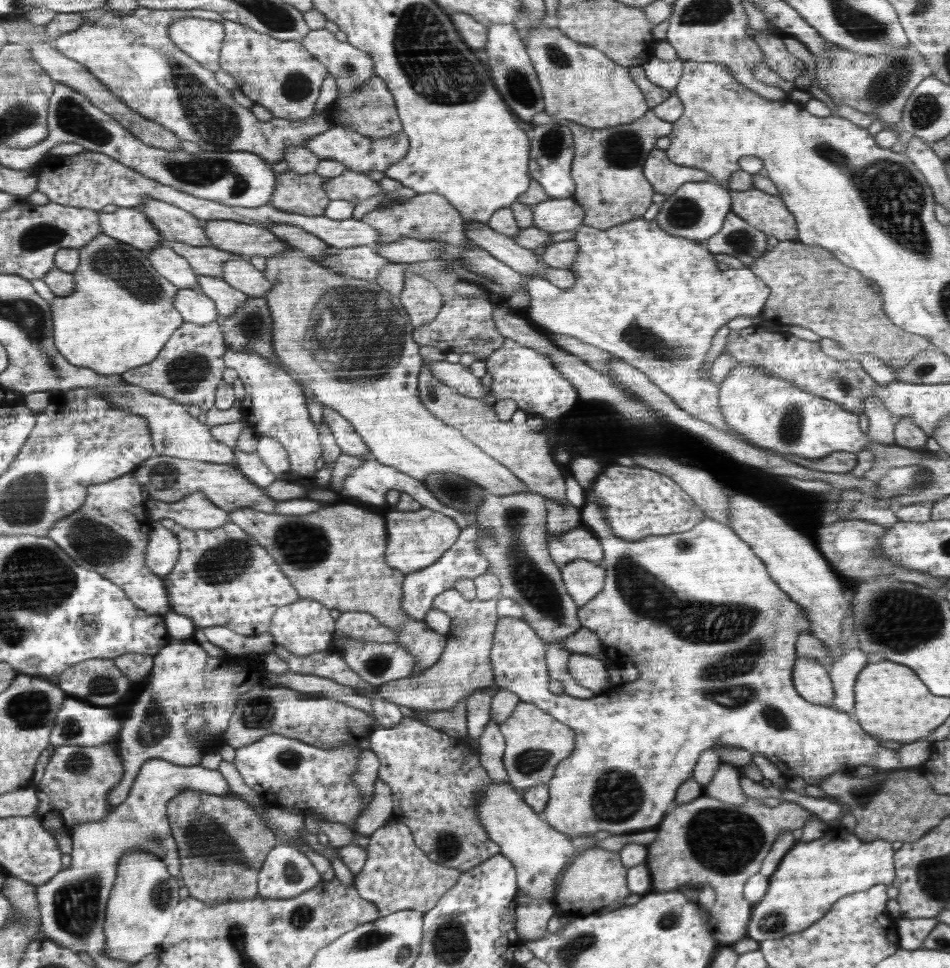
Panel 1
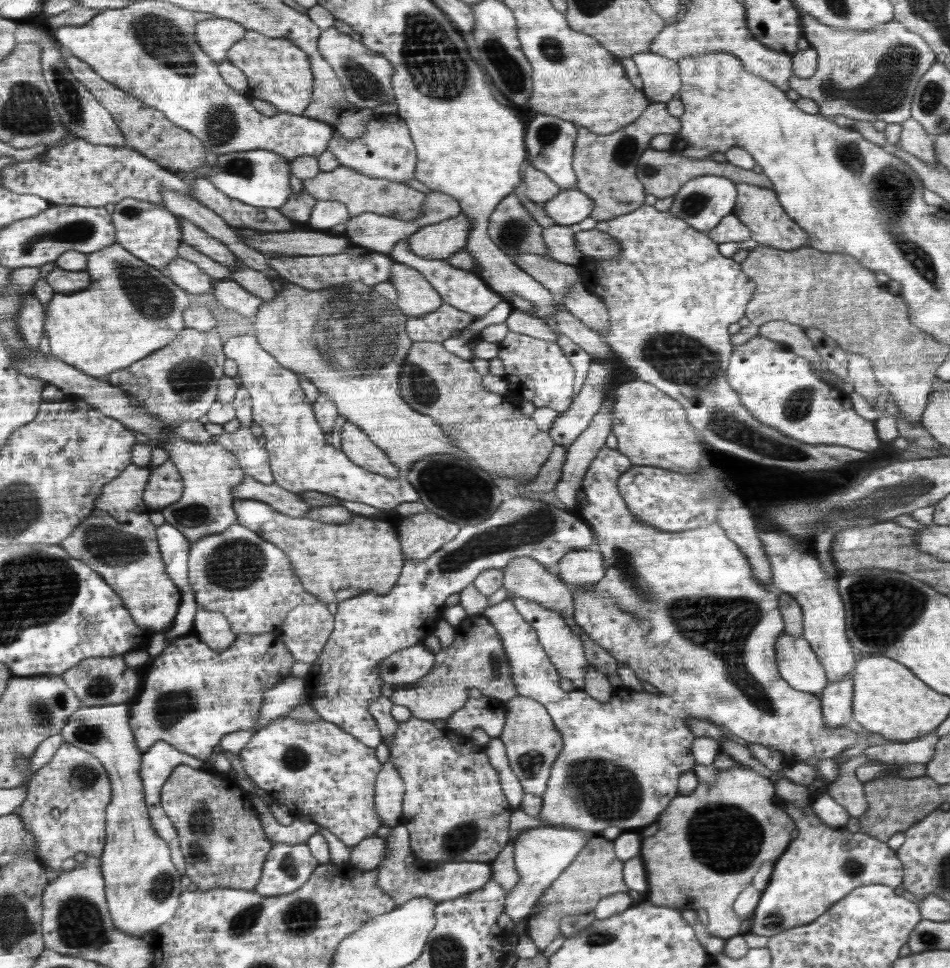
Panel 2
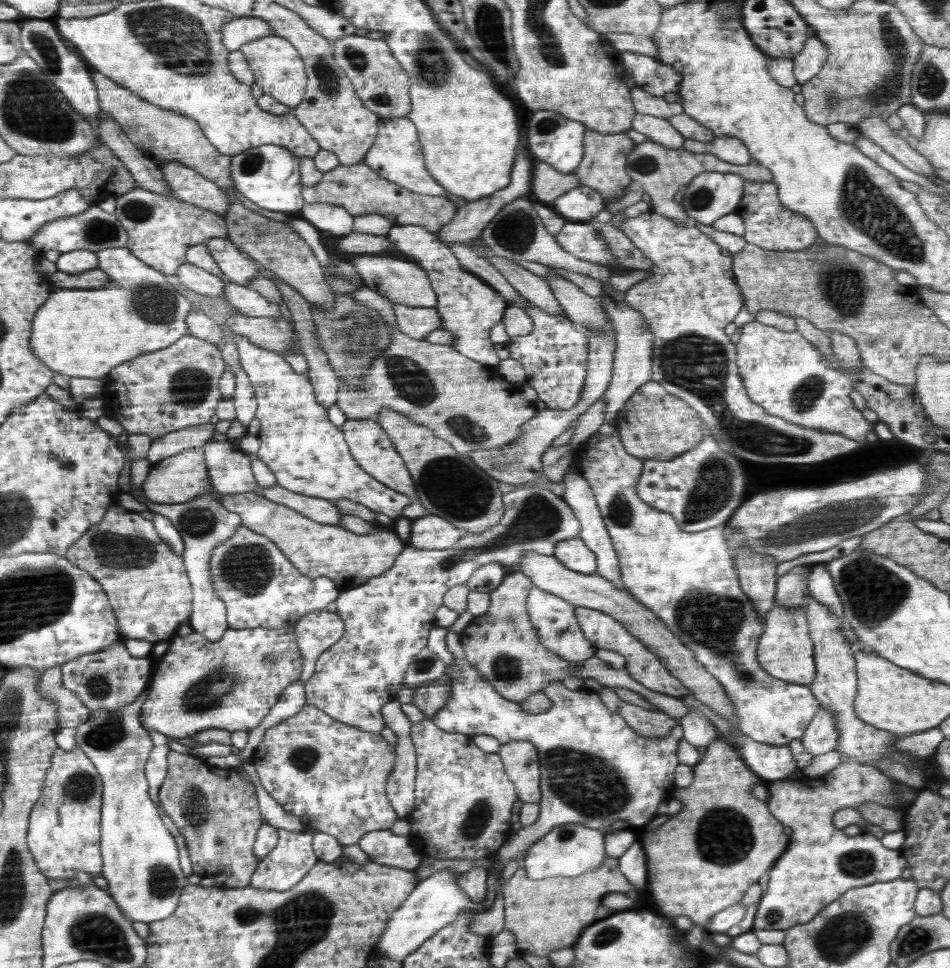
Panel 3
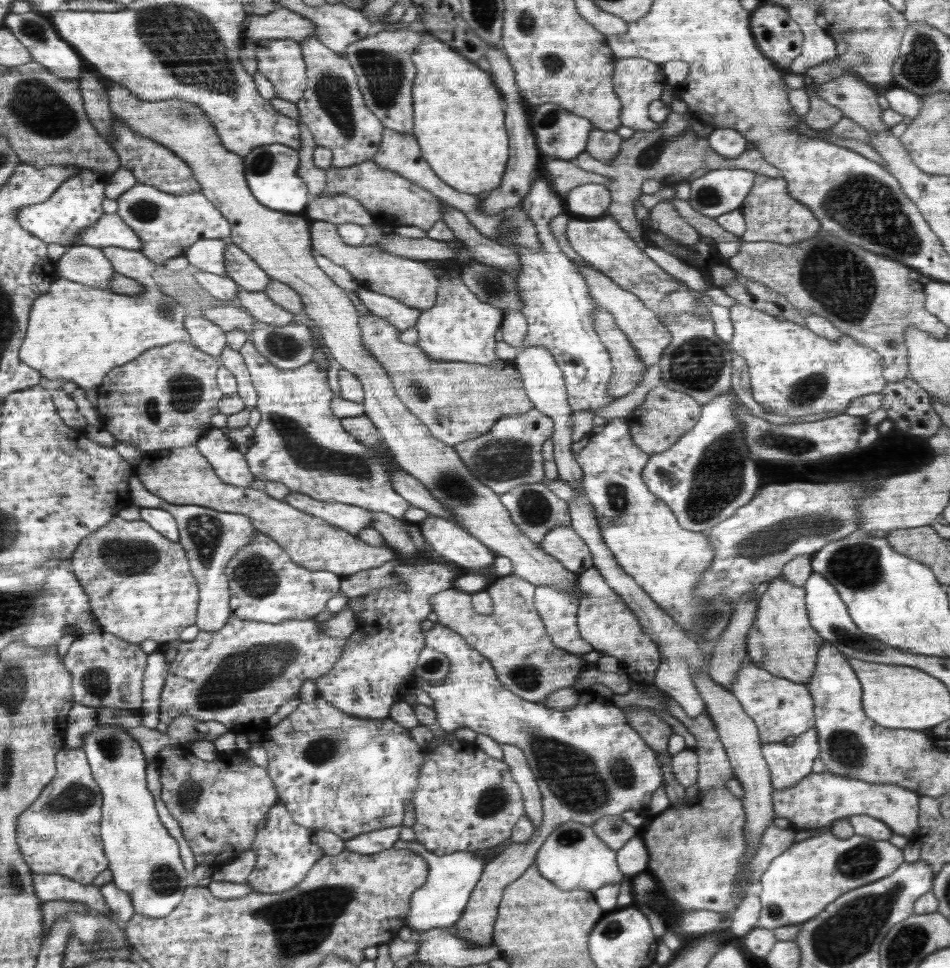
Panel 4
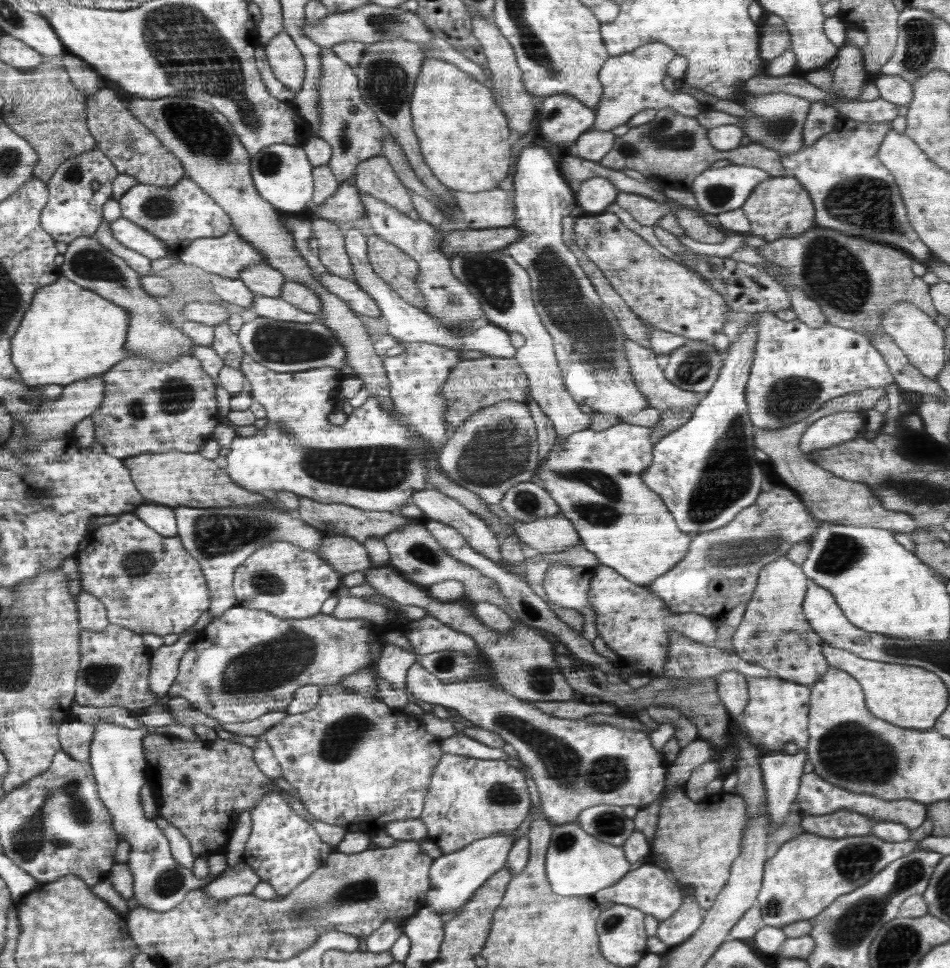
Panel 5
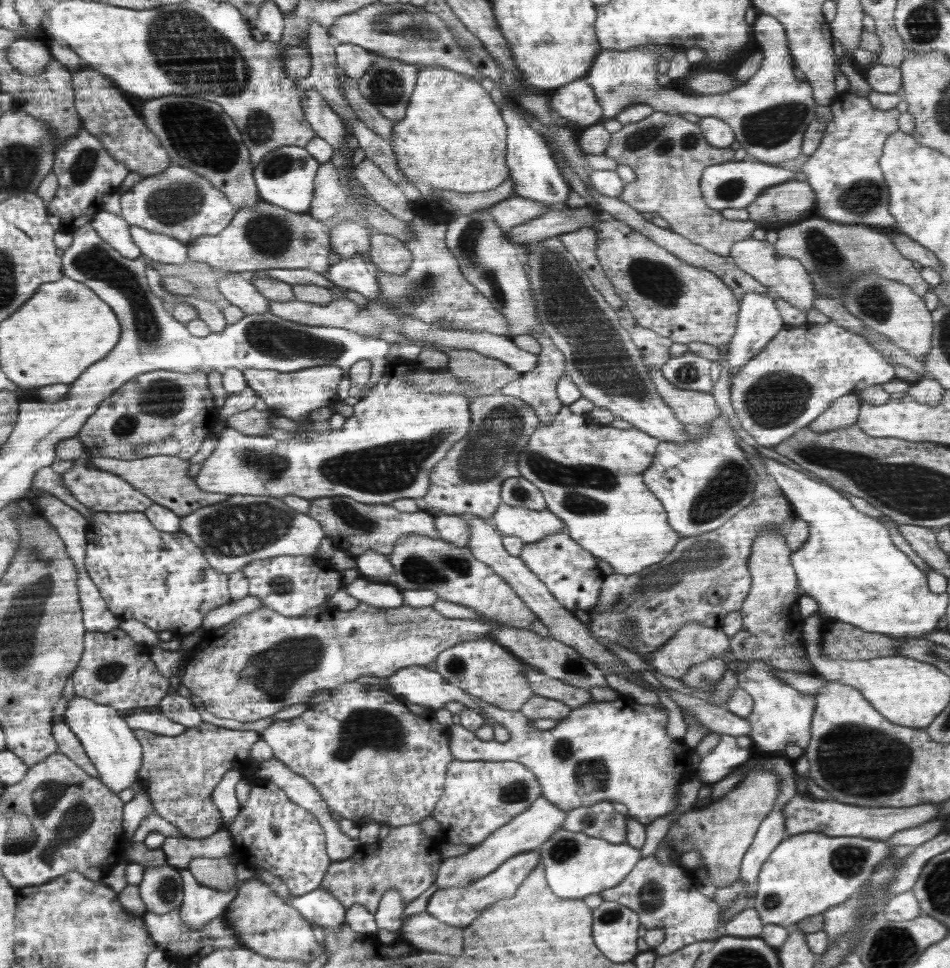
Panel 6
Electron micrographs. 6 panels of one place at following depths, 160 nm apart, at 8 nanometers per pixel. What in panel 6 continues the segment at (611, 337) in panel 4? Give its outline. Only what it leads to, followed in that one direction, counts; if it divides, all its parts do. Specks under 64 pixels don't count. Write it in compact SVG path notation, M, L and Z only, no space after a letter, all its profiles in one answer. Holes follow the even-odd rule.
M647 366L647 369L657 393L672 409L681 423L705 426L717 416L721 416L720 409L711 392L696 392L676 388L664 378L661 369L656 370L655 368L649 368L649 366Z

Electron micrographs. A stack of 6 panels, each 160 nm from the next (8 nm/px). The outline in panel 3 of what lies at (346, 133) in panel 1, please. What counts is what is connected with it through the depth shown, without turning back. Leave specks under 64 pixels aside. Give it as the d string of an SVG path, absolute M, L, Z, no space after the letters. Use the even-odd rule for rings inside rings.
M408 117L380 119L378 134L372 148L365 154L362 163L367 164L387 181L403 186L412 192L421 195L442 197L446 197L448 193L427 171L417 128Z

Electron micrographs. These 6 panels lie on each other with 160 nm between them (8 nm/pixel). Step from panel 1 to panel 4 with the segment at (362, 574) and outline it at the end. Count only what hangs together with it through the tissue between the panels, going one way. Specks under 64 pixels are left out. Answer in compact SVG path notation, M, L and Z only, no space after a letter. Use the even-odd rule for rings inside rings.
M196 445L147 453L136 466L136 476L148 492L172 505L194 503L214 510L246 514L257 526L258 533L275 539L295 563L308 570L327 570L345 578L398 558L391 546L385 543L370 545L357 535L298 510L290 503L266 494L266 491L222 482Z

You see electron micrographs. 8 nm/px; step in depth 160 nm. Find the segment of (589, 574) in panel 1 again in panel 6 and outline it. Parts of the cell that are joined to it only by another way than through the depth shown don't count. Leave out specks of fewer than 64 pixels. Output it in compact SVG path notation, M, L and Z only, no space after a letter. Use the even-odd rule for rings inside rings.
M500 503L492 515L492 526L502 536L515 536L525 543L535 543L565 528L563 520L548 509L541 511Z

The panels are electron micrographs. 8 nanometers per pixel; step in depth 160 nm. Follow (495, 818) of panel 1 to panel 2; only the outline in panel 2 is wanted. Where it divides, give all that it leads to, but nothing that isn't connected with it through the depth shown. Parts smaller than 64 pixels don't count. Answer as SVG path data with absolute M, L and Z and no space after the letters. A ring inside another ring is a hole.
M539 827L526 829L516 841L509 845L514 853L516 872L519 874L518 884L504 901L504 914L510 916L512 924L519 924L529 912L542 893L556 880L560 873L579 855L589 843L585 831L556 827Z

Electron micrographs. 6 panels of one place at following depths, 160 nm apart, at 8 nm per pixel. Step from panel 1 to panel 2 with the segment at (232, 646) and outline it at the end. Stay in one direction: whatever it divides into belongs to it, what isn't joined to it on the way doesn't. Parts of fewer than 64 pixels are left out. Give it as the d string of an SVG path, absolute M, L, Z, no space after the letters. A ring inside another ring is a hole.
M198 607L193 623L193 633L215 651L226 650L236 640L236 635L225 614Z

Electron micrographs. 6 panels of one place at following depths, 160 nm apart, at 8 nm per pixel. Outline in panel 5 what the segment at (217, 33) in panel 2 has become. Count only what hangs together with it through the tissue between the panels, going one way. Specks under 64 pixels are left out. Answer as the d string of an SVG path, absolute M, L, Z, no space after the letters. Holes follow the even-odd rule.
M367 4L352 11L332 13L319 22L307 22L305 20L303 31L312 42L318 43L324 48L331 48L340 42L349 40L363 42L369 46L376 42L390 41L395 38L406 38L424 48L431 42L433 35L418 15L402 9L394 10L394 8L378 6L378 4Z

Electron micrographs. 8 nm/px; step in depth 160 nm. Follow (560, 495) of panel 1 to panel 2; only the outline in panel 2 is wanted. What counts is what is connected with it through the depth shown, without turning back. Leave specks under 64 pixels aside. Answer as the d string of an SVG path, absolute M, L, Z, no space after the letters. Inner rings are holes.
M413 342L400 369L399 393L412 410L431 416L455 442L455 446L465 452L480 469L496 472L500 477L518 482L530 482L538 476L539 470L548 460L556 444L547 432L536 427L530 415L525 415L519 406L507 401L505 395L495 395L484 390L482 379L482 374L474 369L471 361L445 350L443 344Z

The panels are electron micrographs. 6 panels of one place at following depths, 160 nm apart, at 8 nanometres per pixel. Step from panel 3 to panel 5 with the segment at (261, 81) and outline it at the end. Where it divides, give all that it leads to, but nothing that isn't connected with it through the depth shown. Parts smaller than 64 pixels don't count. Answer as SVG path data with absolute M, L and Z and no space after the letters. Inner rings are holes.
M284 29L262 45L274 76L288 89L300 93L306 81L304 55Z

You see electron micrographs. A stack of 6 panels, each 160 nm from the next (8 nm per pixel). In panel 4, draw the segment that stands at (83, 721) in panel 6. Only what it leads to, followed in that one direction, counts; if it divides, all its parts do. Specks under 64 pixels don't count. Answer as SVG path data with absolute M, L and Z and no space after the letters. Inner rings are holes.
M111 728L100 729L95 733L92 733L90 736L84 738L84 744L81 748L85 751L85 754L88 756L89 765L92 767L93 778L97 781L98 786L101 789L101 794L105 795L105 806L104 813L101 818L101 837L102 842L105 842L105 855L106 858L110 861L110 870L112 871L112 882L120 890L124 890L130 895L130 900L134 910L138 914L145 914L146 916L152 918L166 917L181 904L182 892L185 892L184 888L189 888L193 885L194 880L192 879L192 873L187 871L184 868L180 853L179 853L179 844L175 838L170 836L170 833L167 831L167 828L162 825L160 818L158 817L158 812L155 807L155 800L148 788L148 775L145 770L148 768L146 763L145 756L142 752L140 745L130 737L126 731L115 730Z

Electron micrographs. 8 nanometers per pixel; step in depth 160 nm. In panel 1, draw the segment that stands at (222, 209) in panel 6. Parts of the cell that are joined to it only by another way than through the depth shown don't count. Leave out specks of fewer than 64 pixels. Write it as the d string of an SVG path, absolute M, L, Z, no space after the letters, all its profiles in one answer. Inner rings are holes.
M134 207L118 208L112 214L98 214L101 216L103 234L137 247L138 250L144 250L146 256L160 243L161 235L153 222Z

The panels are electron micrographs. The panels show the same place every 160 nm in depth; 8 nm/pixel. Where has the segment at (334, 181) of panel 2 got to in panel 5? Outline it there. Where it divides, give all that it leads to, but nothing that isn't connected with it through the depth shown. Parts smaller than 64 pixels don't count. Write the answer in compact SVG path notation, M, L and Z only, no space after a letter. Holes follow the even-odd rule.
M378 154L357 165L354 176L355 186L386 202L413 220L420 220L410 201L409 189L400 182L387 158Z

